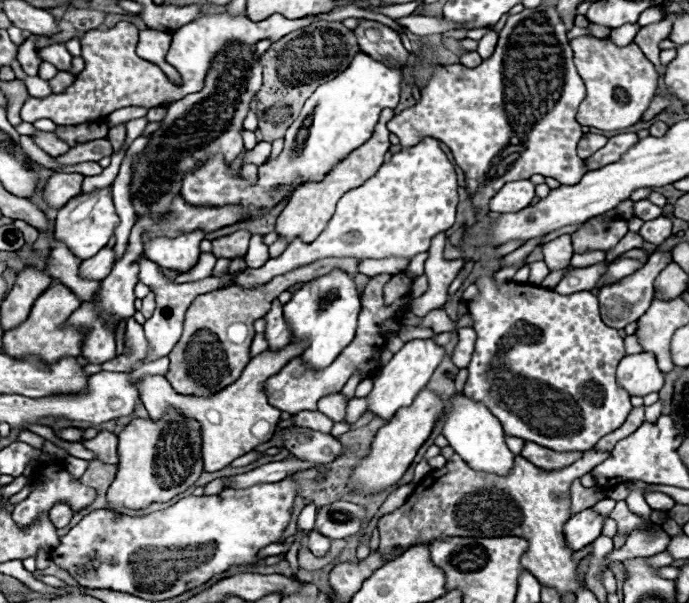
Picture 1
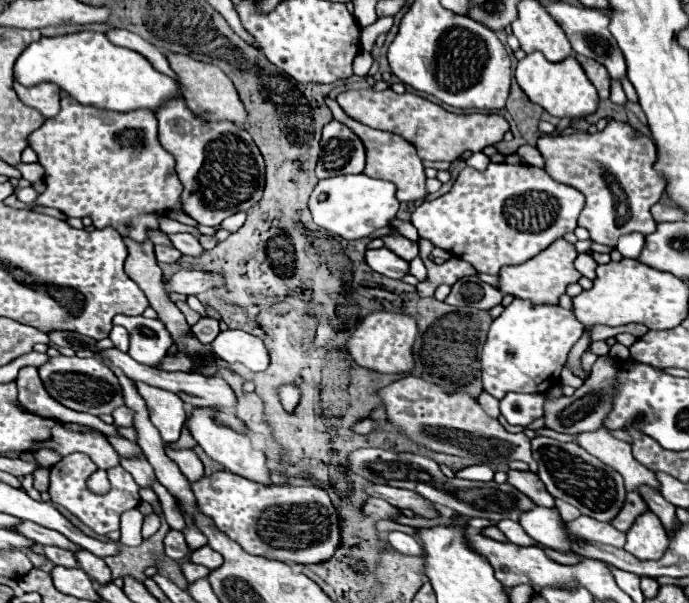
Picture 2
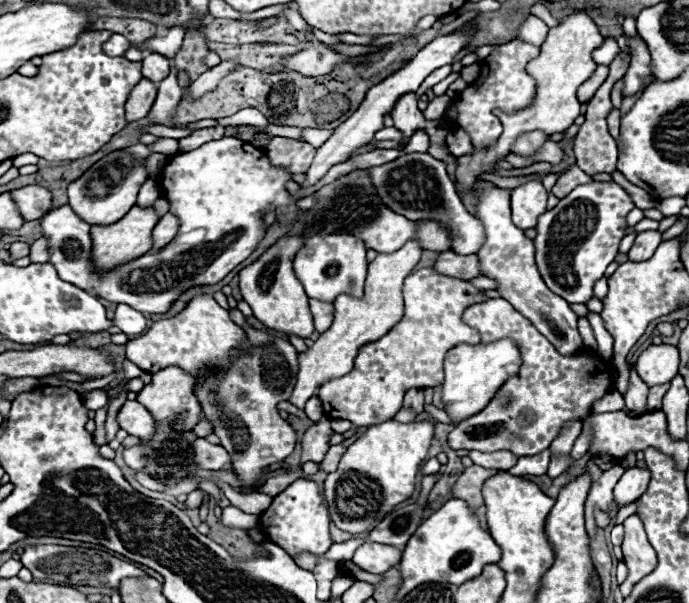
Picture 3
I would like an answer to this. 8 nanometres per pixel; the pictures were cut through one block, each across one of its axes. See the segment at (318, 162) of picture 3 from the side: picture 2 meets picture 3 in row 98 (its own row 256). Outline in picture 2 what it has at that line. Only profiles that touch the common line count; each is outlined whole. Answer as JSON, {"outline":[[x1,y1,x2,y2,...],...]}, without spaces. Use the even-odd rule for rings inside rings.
{"outline":[[388,248,366,250,364,260,374,272,380,272,382,276,388,276,388,278,406,276,408,274,408,266,410,266,406,260,400,260,398,256,392,256,392,252]]}

